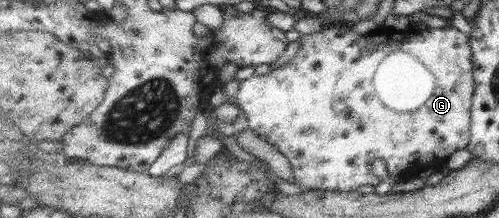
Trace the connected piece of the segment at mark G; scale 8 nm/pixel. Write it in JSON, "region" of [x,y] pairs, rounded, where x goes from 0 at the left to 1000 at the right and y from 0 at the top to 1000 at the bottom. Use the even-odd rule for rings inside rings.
{"region":[[[669,119],[649,147],[603,161],[599,183],[601,220],[593,243],[593,257],[571,298],[565,298],[557,317],[541,321],[537,339],[529,344],[505,344],[499,358],[481,376],[479,413],[475,422],[473,463],[477,491],[485,505],[485,518],[493,532],[497,555],[497,583],[513,619],[525,628],[525,638],[541,651],[553,679],[557,679],[581,739],[593,798],[591,849],[607,862],[617,858],[617,872],[661,872],[661,876],[709,876],[717,867],[721,849],[758,849],[762,839],[762,812],[756,812],[745,794],[745,748],[754,729],[766,729],[782,812],[794,821],[802,794],[810,794],[814,775],[828,771],[842,789],[848,775],[862,766],[888,761],[888,748],[914,693],[938,674],[944,651],[944,573],[946,573],[946,500],[948,454],[952,450],[952,321],[948,289],[946,206],[942,202],[940,161],[918,142],[906,124],[890,133],[854,133],[842,142],[842,151],[802,151],[802,179],[798,179],[798,151],[790,151],[790,170],[774,170],[778,206],[786,197],[786,216],[794,206],[794,225],[778,225],[778,261],[766,252],[766,216],[770,216],[770,170],[766,161],[735,156],[715,161],[705,142],[703,124],[695,119]]]}

